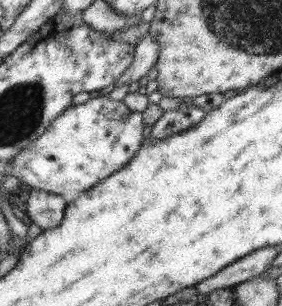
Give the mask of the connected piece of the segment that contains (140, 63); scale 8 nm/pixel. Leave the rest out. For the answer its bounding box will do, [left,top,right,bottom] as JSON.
[113,34,158,86]

